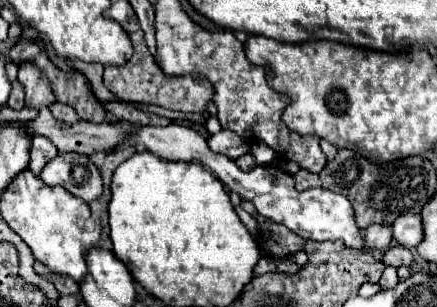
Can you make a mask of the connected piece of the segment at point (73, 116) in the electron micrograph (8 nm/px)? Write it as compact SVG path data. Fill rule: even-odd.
M53 102L51 106L49 106L49 110L51 110L51 114L59 120L59 122L67 122L67 124L73 124L73 122L77 122L79 120L79 116L77 116L77 112L69 106L69 104L61 104L61 102Z

